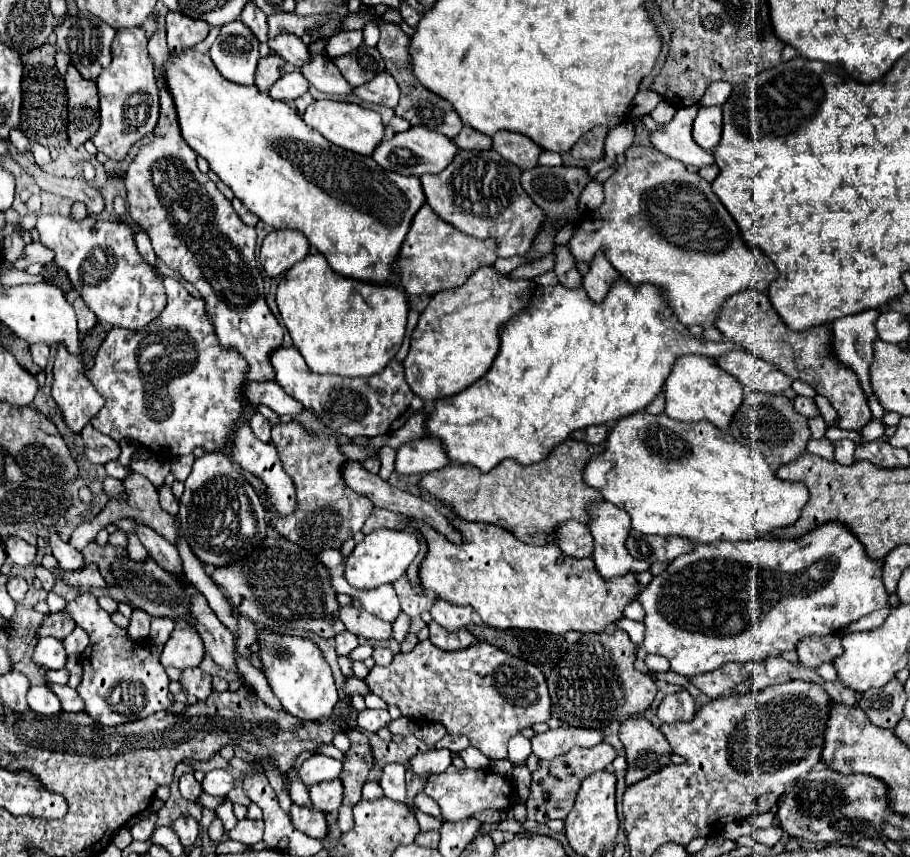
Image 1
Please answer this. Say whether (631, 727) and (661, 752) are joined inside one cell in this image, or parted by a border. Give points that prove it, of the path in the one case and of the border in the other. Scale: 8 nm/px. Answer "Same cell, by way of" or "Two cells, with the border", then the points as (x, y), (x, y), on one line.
Same cell, by way of (642, 744)

